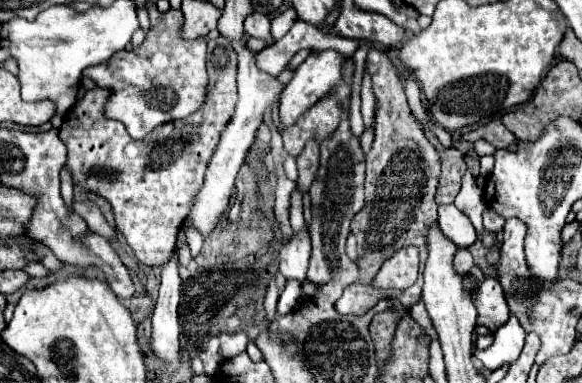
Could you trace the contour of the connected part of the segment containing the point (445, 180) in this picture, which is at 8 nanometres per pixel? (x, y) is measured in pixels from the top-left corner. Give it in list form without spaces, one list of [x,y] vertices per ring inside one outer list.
[[[425,131],[425,135],[441,157],[441,177],[439,177],[439,187],[437,187],[437,199],[435,201],[439,205],[453,203],[455,195],[461,189],[461,177],[467,171],[465,161],[463,161],[463,153],[459,149],[453,149],[453,147],[451,149],[443,147],[441,141],[431,131]]]

